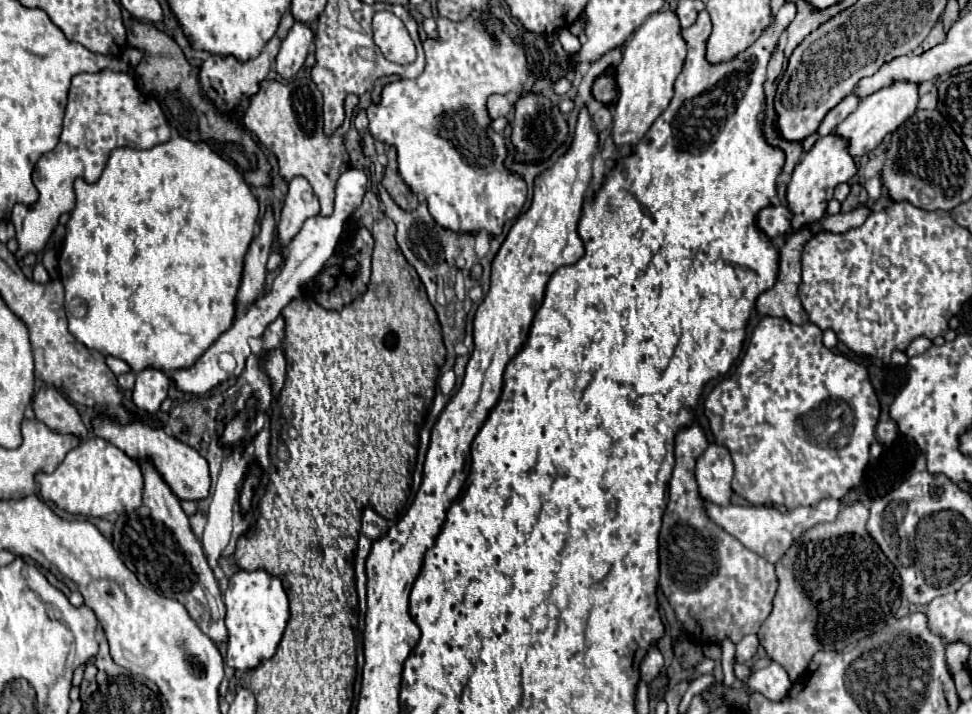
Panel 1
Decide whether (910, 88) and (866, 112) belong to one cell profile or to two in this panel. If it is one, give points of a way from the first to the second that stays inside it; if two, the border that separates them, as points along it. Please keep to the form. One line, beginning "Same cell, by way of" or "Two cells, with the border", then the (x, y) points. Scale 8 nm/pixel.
Same cell, by way of (884, 103)

